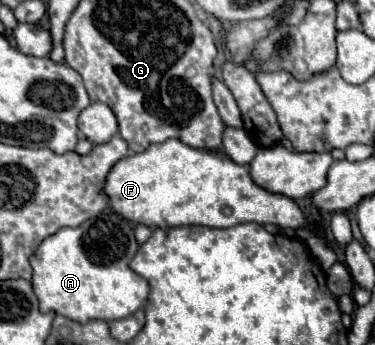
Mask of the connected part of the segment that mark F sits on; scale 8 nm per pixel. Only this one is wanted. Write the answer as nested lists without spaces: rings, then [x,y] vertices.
[[[180,140],[150,144],[140,154],[120,158],[106,176],[104,194],[116,214],[152,230],[172,226],[230,228],[244,222],[256,222],[292,230],[310,228],[316,236],[326,238],[324,228],[318,222],[310,224],[292,198],[270,194],[256,186],[248,174],[248,166],[238,166],[216,152],[190,148]]]

